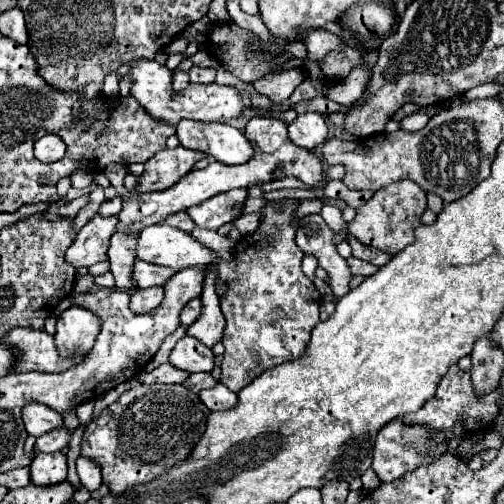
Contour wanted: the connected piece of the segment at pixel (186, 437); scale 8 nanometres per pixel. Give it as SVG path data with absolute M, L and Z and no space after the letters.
M161 383L137 385L129 391L123 391L123 395L113 405L105 407L101 415L87 425L81 441L81 447L83 447L81 453L93 459L101 467L103 483L109 485L111 495L119 495L133 485L153 481L155 477L167 473L175 463L187 459L195 443L201 439L205 431L207 417L209 417L207 407L199 401L195 393L185 389L181 383L179 385L161 385Z

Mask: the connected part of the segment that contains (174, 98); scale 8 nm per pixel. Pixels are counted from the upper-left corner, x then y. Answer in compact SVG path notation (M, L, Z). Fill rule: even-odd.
M155 59L133 61L129 75L135 79L131 95L141 103L141 107L153 119L159 119L161 123L167 123L167 125L177 125L181 119L193 119L193 121L203 121L203 123L227 123L231 119L237 119L245 107L235 87L223 87L217 83L211 83L211 85L191 83L187 89L175 93L171 85L173 73L165 65L157 63Z

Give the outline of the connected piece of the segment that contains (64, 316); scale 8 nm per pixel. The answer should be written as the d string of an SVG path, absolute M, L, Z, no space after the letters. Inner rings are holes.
M71 305L57 319L57 349L63 355L87 353L93 347L99 329L101 321L97 321L97 315L93 311L81 309L81 305Z

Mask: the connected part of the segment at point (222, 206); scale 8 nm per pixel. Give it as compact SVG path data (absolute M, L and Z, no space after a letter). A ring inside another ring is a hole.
M233 189L229 193L211 197L205 203L189 207L187 213L197 223L197 227L219 229L221 225L235 221L243 213L245 199L247 199L247 189Z

